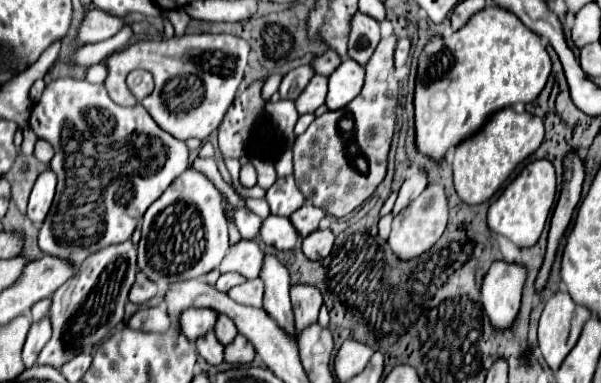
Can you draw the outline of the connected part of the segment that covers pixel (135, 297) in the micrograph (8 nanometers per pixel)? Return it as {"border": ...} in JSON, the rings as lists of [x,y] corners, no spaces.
{"border":[[[137,272],[137,280],[135,280],[135,284],[131,286],[131,292],[129,292],[129,300],[133,304],[145,304],[155,294],[157,294],[157,284],[153,280],[149,280],[143,272]]]}

